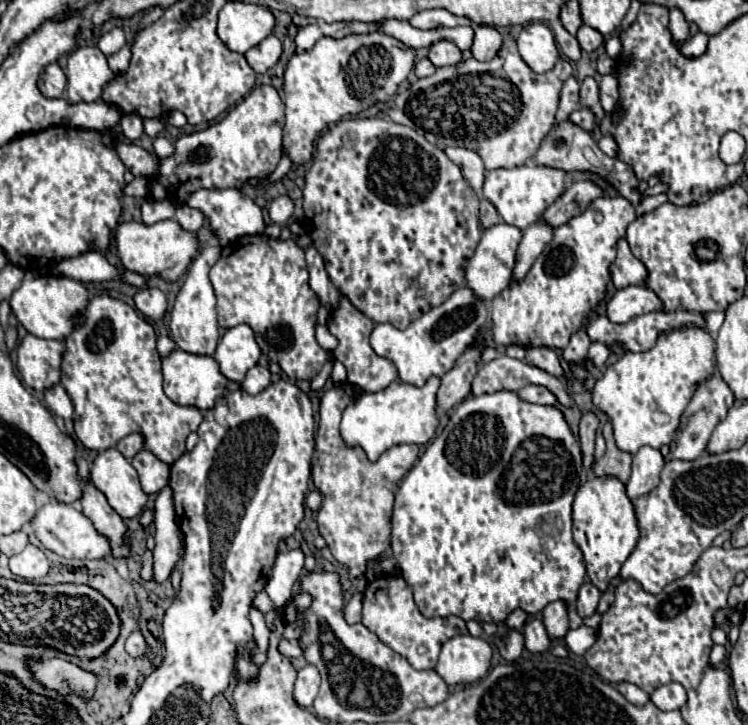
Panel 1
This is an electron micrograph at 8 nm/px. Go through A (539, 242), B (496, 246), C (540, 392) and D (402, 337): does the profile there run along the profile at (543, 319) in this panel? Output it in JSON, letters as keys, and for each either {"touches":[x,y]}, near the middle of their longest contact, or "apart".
{"A":{"touches":[535,259]},"B":{"touches":[500,293]},"C":"apart","D":{"touches":[489,314]}}

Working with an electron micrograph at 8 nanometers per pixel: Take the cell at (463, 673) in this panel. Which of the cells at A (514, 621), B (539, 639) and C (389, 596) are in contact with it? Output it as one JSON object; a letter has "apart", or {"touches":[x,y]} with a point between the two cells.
{"A":"apart","B":"apart","C":{"touches":[444,643]}}

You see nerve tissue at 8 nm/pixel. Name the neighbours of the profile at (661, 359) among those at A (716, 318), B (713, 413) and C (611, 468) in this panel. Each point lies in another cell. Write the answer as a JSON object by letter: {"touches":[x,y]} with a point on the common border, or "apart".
{"A":{"touches":[709,334]},"B":{"touches":[691,398]},"C":{"touches":[615,440]}}

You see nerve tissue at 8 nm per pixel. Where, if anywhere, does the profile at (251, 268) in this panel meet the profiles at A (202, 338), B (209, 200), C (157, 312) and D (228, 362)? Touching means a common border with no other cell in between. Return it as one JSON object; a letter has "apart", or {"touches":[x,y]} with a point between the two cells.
{"A":{"touches":[214,291]},"B":{"touches":[241,236]},"C":"apart","D":{"touches":[253,333]}}

